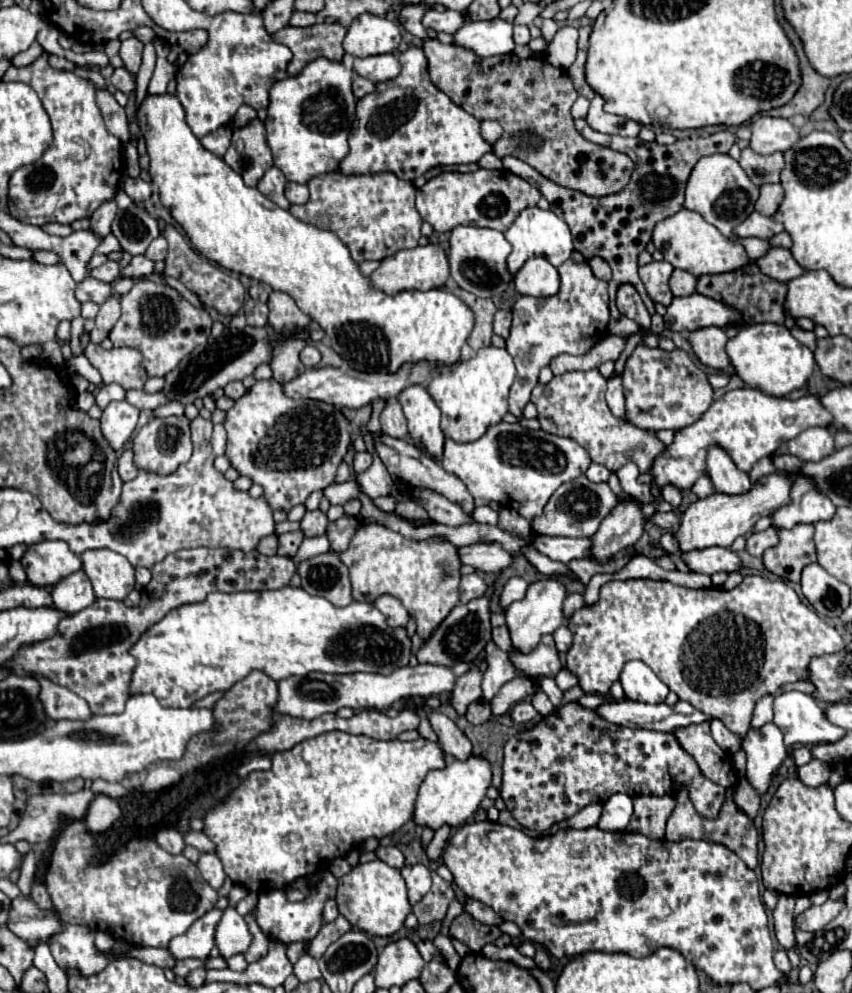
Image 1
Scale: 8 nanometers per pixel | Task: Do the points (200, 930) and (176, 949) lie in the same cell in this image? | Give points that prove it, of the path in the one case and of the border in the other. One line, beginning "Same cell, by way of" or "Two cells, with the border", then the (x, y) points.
Same cell, by way of (189, 943)

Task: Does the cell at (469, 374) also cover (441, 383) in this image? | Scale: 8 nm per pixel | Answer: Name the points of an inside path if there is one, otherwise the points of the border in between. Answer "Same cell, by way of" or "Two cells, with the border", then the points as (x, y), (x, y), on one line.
Same cell, by way of (462, 389), (443, 382)

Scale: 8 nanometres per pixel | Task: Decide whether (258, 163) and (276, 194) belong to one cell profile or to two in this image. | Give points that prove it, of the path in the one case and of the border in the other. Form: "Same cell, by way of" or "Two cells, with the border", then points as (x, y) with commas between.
Two cells, with the border (257, 187), (258, 182), (262, 179), (262, 176), (264, 176), (264, 174), (268, 170), (270, 170), (270, 168), (272, 168), (272, 166), (274, 165)

